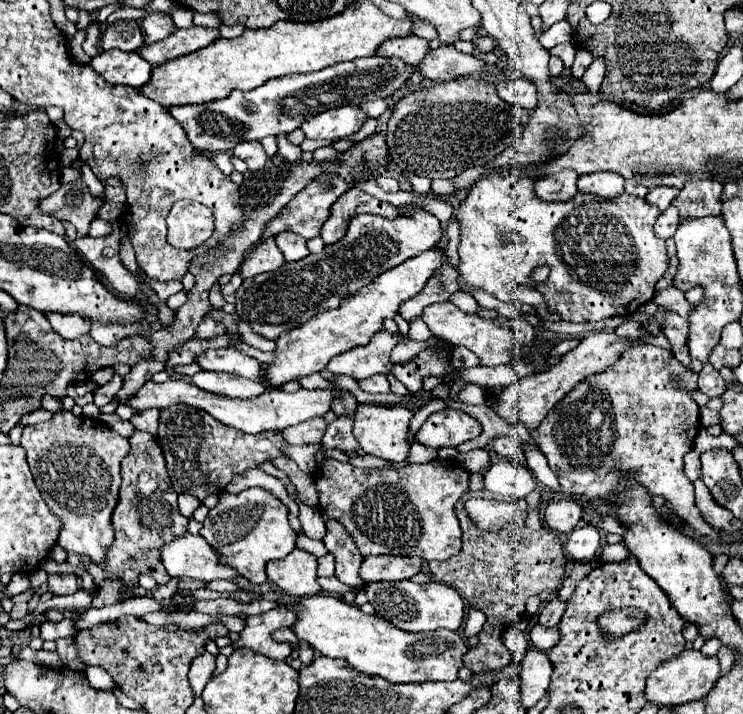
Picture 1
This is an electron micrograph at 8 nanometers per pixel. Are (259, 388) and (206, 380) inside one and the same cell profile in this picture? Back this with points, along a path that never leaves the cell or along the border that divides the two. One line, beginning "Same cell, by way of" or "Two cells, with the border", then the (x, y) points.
Same cell, by way of (233, 385)

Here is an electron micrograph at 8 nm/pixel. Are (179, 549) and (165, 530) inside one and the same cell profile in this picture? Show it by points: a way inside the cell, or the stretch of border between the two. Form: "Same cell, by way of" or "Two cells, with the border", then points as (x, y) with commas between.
Two cells, with the border (164, 566), (161, 561), (161, 549), (188, 532)

